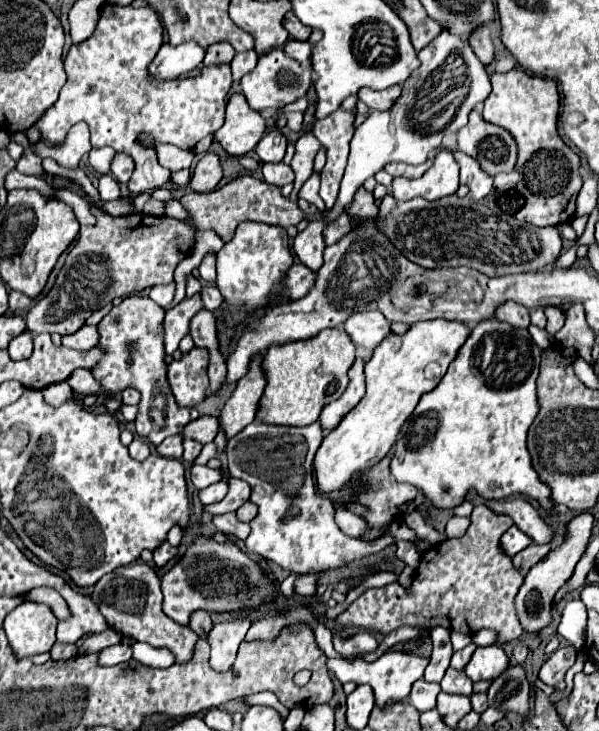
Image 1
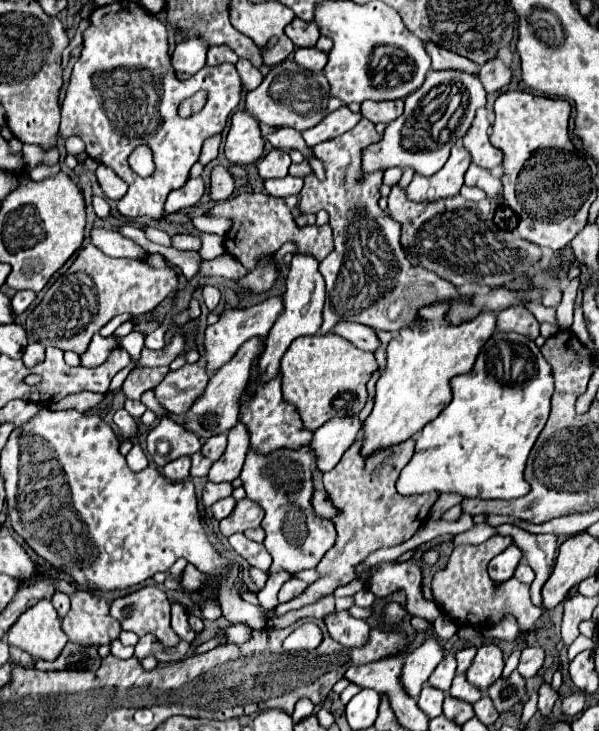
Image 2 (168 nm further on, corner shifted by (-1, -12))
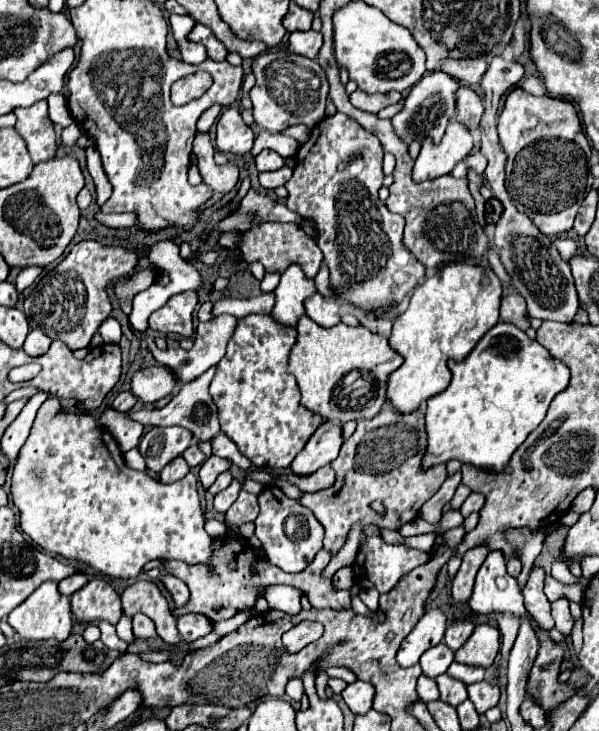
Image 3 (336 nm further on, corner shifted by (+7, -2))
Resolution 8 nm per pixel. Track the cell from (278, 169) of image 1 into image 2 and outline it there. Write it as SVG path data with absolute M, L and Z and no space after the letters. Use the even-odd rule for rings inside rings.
M286 176L286 178L280 178L280 180L266 180L264 186L266 186L266 192L270 196L286 198L290 194L300 194L300 190L302 190L302 178Z

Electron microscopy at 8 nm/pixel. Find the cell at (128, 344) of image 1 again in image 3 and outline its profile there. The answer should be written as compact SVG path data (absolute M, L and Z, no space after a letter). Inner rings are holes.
M152 426L140 438L140 454L146 460L148 470L160 472L172 458L180 456L192 444L192 432L180 426Z

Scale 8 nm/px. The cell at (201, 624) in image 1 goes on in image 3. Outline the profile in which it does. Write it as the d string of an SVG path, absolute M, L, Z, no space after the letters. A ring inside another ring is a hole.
M164 574L164 576L160 576L160 580L162 580L164 586L168 588L168 592L172 594L176 608L188 604L188 596L190 596L190 592L188 592L188 586L186 586L182 580L178 580L178 578L172 576L172 574Z

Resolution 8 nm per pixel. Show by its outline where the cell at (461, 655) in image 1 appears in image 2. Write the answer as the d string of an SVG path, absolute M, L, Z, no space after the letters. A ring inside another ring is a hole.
M468 646L468 648L462 648L456 652L456 660L458 660L458 674L464 674L468 670L468 666L472 664L476 656L476 646Z

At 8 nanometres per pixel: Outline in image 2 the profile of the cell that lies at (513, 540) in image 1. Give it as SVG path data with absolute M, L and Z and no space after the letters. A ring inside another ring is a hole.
M510 544L500 556L492 558L488 564L488 574L494 584L502 584L504 580L510 580L514 576L514 570L522 558L522 552L516 544Z

